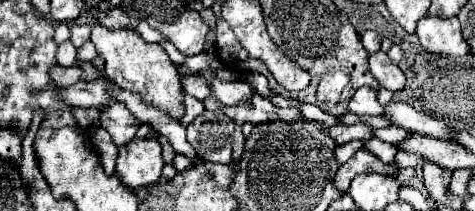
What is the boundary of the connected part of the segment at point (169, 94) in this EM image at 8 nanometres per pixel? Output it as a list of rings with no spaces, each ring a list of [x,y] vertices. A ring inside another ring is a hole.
[[[92,24],[92,34],[90,40],[94,42],[98,54],[106,62],[106,76],[116,82],[120,88],[138,92],[146,102],[154,104],[156,108],[164,110],[172,118],[182,118],[182,84],[180,84],[180,74],[176,66],[170,62],[168,54],[160,44],[148,44],[138,32],[130,28],[122,30],[108,30],[102,24]]]

